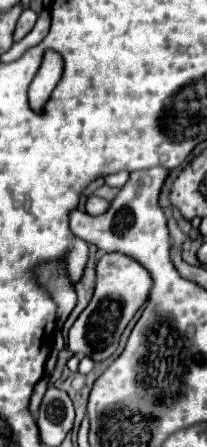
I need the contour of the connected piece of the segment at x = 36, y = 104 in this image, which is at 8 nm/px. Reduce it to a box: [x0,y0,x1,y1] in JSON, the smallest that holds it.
[28,55,64,111]

